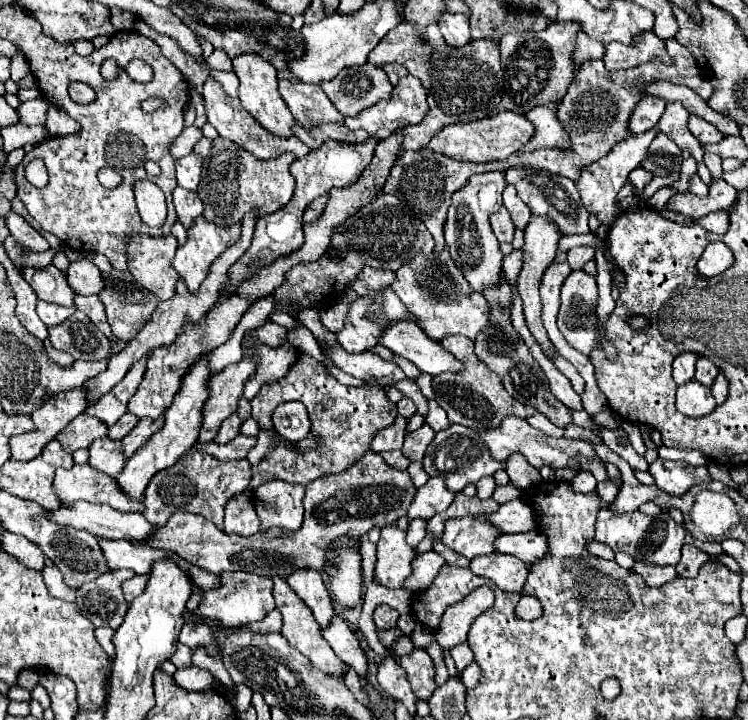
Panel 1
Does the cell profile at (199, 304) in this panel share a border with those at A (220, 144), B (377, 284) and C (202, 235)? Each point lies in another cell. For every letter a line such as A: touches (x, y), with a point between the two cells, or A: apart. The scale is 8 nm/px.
A: touches (248, 211)
B: apart
C: touches (211, 264)

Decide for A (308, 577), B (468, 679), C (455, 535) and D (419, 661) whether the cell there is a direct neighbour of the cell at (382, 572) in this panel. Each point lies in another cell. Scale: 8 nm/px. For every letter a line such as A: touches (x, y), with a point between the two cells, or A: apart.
A: apart
B: apart
C: apart
D: apart

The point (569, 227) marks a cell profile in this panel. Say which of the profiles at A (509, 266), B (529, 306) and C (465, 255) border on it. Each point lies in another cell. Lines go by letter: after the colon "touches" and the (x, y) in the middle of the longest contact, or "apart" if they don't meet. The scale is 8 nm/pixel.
A: apart
B: touches (552, 220)
C: touches (504, 179)

